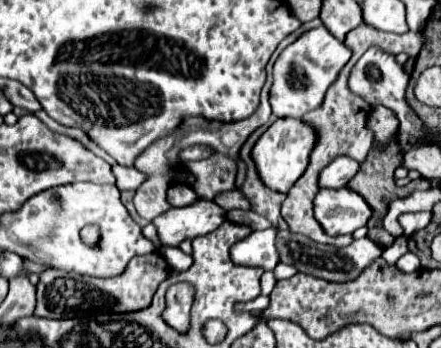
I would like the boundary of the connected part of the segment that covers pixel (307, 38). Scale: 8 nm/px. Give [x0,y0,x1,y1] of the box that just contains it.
[269,26,353,118]

